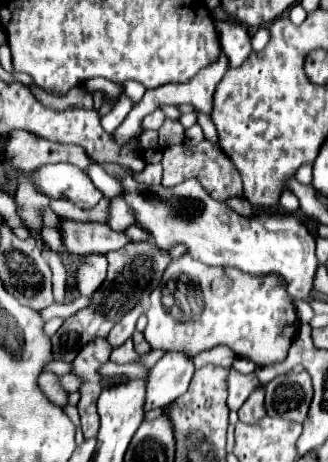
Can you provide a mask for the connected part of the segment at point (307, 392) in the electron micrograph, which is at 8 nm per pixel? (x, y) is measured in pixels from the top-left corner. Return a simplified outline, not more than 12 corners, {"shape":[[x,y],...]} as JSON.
{"shape":[[308,372],[266,384],[268,416],[302,422],[312,400]]}

